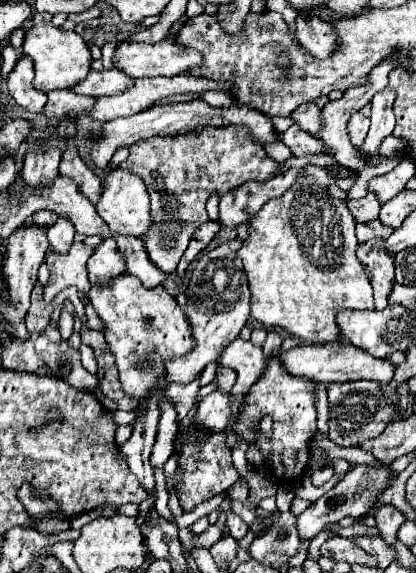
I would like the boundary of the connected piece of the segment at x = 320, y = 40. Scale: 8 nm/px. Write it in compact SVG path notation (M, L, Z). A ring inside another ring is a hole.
M297 16L297 40L311 50L315 58L327 58L337 50L337 32L333 30L333 24L321 18L307 22L305 16Z

